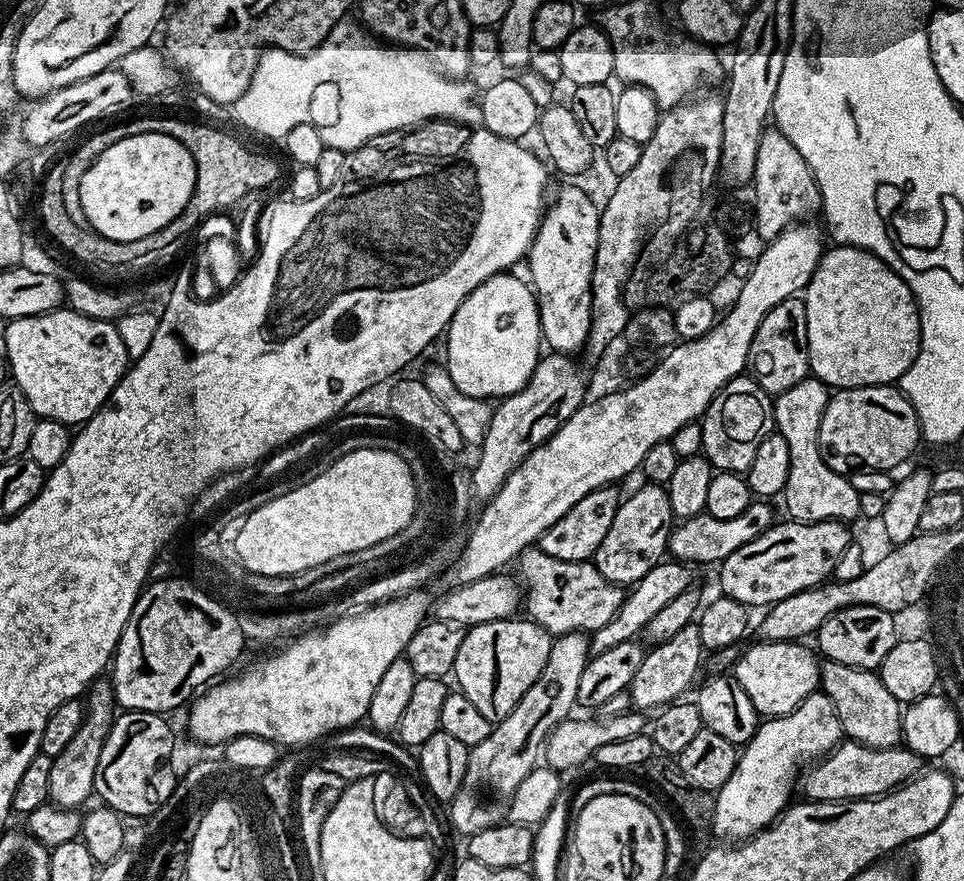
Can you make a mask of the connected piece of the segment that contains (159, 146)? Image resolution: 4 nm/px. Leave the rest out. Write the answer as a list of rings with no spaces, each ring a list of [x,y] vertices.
[[[139,132],[114,142],[78,181],[88,227],[118,242],[134,242],[162,230],[190,202],[196,167],[192,155],[161,132]]]

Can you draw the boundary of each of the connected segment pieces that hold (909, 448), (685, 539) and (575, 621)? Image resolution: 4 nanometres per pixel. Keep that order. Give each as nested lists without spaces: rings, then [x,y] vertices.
[[[875,384],[865,388],[842,388],[828,397],[828,405],[822,414],[820,427],[820,453],[830,470],[851,474],[857,470],[891,473],[892,468],[904,464],[912,456],[916,443],[921,443],[920,423],[914,406],[905,398],[899,387],[891,384]]]
[[[754,502],[746,510],[742,510],[742,514],[738,514],[738,518],[714,518],[701,514],[679,521],[668,538],[668,552],[671,559],[689,566],[719,565],[721,560],[734,554],[734,550],[746,546],[746,542],[754,542],[754,538],[758,538],[766,529],[772,527],[774,517],[772,517],[772,508],[768,504],[771,503]]]
[[[533,546],[519,556],[519,564],[518,580],[522,585],[523,607],[528,607],[527,615],[530,619],[535,624],[541,624],[553,637],[567,632],[596,632],[606,626],[606,622],[610,622],[614,614],[618,614],[626,595],[621,585],[612,584],[602,578],[602,574],[592,562],[566,562],[550,558],[550,554]]]

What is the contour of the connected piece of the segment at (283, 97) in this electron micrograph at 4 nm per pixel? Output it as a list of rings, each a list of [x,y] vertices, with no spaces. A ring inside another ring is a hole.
[[[341,22],[334,26],[334,30],[330,30],[330,34],[323,42],[321,42],[314,50],[309,52],[287,52],[281,48],[271,46],[265,47],[261,51],[254,74],[250,78],[250,84],[246,86],[246,90],[242,94],[242,98],[238,98],[234,105],[236,111],[236,120],[244,128],[249,128],[252,132],[257,132],[260,136],[276,136],[282,138],[290,130],[294,130],[294,126],[302,126],[309,124],[318,130],[318,134],[322,134],[322,142],[329,148],[337,148],[343,152],[355,152],[357,148],[364,147],[365,144],[375,141],[376,136],[384,136],[387,132],[403,133],[405,130],[411,130],[417,126],[423,125],[429,120],[443,120],[451,122],[457,120],[460,124],[472,124],[476,126],[480,124],[482,118],[482,110],[480,109],[480,97],[477,89],[472,89],[471,79],[468,78],[449,78],[445,73],[441,72],[432,59],[424,52],[419,52],[416,48],[402,48],[393,46],[387,42],[381,42],[379,39],[373,38],[359,23]]]

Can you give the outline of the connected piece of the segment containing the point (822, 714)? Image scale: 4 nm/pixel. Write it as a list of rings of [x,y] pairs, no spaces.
[[[823,690],[812,692],[790,714],[765,719],[751,740],[743,745],[730,782],[715,793],[713,833],[724,842],[743,842],[764,831],[789,807],[792,787],[795,784],[797,787],[802,769],[827,756],[841,740],[834,702],[830,702]]]

